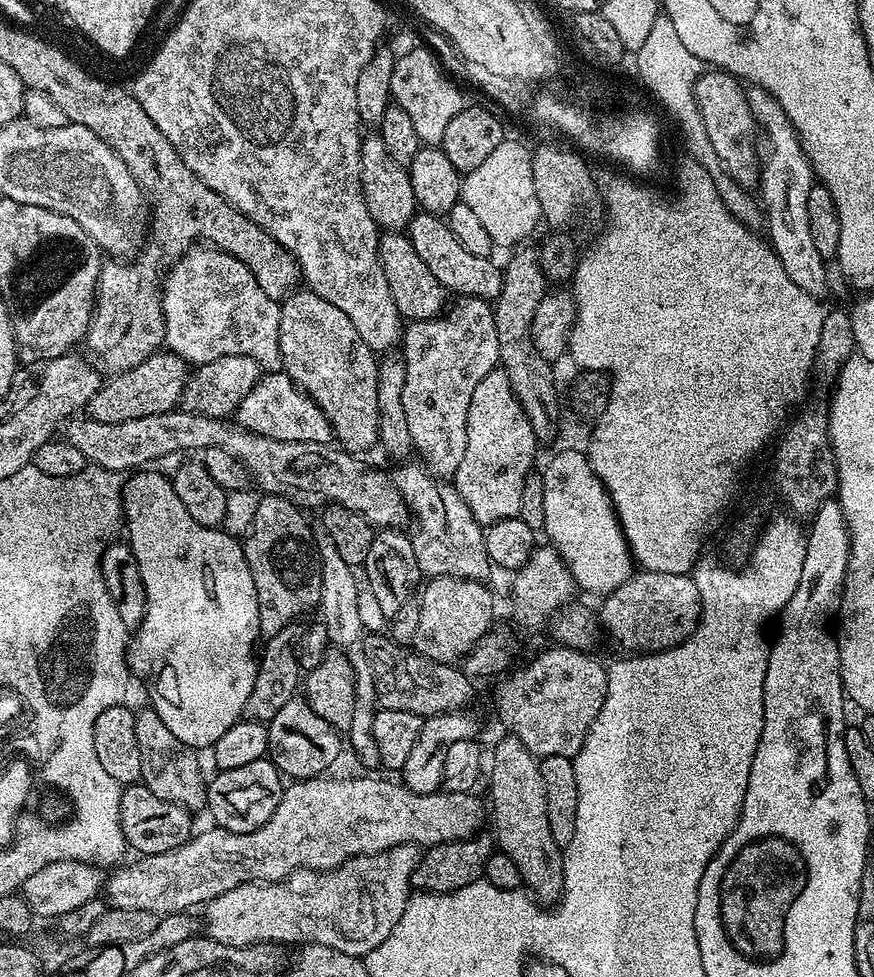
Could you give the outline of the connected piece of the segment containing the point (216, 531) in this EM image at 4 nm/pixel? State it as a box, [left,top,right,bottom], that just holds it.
[122,470,261,750]

